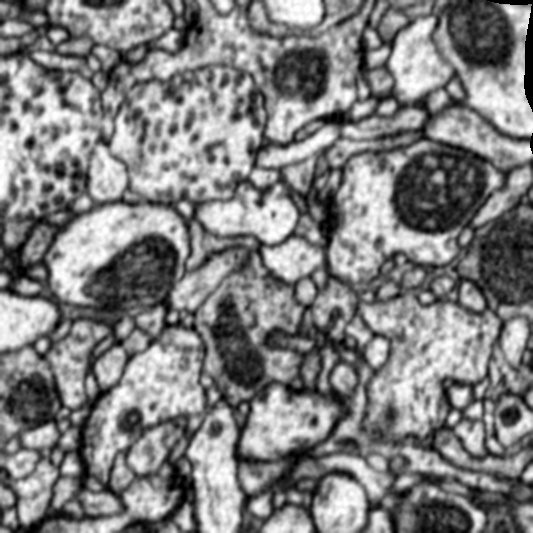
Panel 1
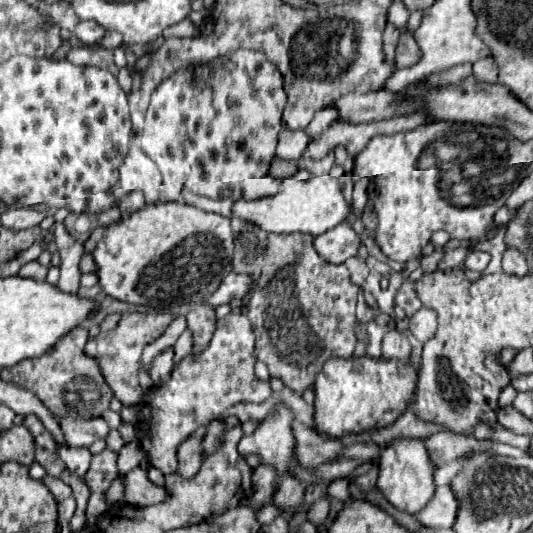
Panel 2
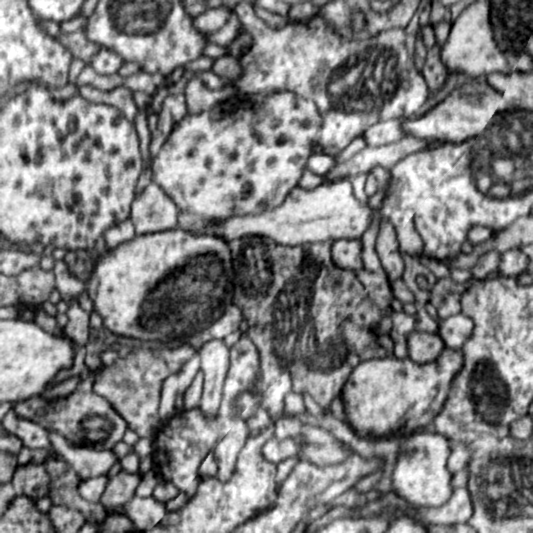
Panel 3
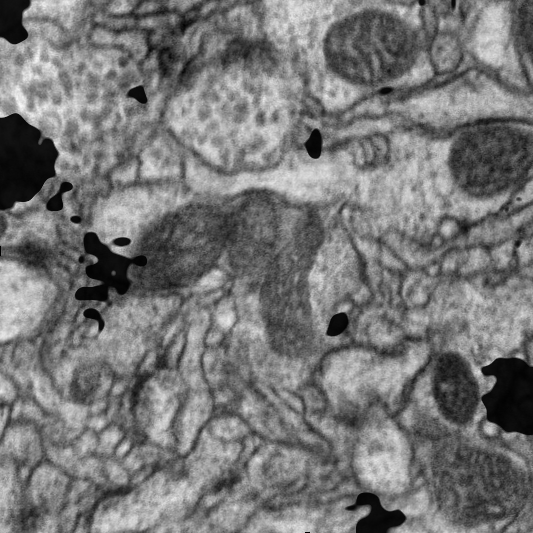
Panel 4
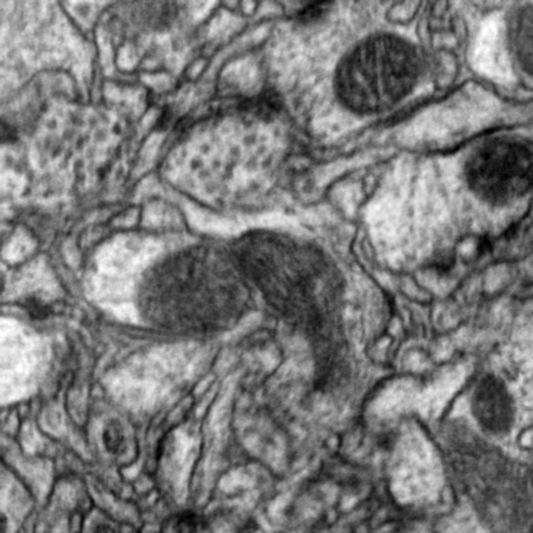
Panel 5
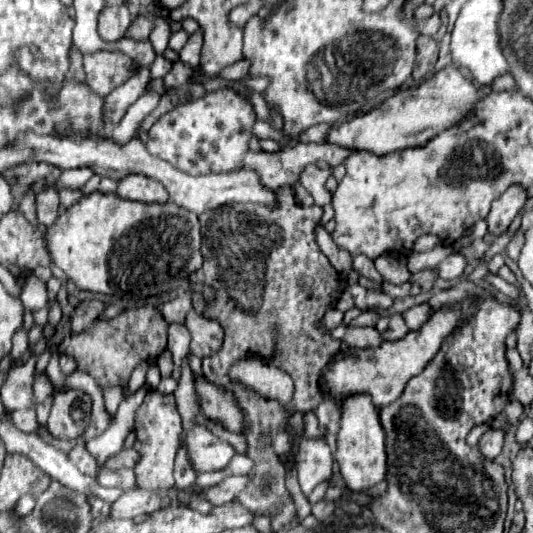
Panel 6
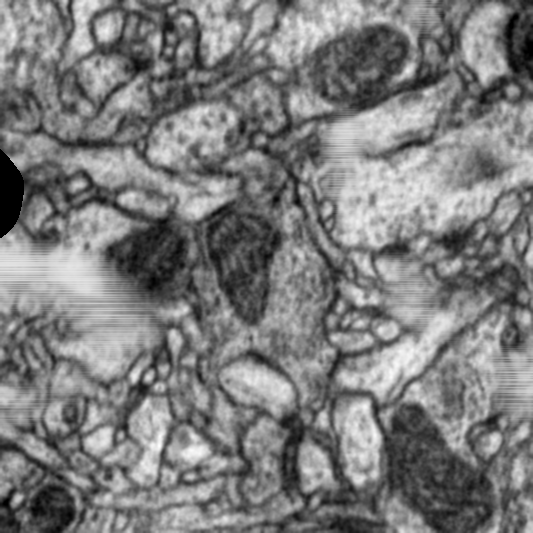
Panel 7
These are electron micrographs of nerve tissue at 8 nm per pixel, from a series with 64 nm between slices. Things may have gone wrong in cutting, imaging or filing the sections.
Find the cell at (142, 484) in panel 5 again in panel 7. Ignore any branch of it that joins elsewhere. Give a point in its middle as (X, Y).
(122, 455)

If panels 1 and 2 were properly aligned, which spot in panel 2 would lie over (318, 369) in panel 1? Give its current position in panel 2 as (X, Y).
(375, 342)

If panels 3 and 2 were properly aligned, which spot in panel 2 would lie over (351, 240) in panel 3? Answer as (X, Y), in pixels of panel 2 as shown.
(335, 229)

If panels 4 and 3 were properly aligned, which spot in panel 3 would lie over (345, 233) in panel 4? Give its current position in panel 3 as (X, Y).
(342, 265)

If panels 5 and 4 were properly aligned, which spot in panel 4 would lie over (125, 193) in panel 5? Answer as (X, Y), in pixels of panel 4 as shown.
(123, 145)

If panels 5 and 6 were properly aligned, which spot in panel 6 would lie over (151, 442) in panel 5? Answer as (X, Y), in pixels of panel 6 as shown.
(124, 415)

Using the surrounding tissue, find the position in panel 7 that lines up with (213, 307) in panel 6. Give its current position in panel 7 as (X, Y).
(215, 311)

